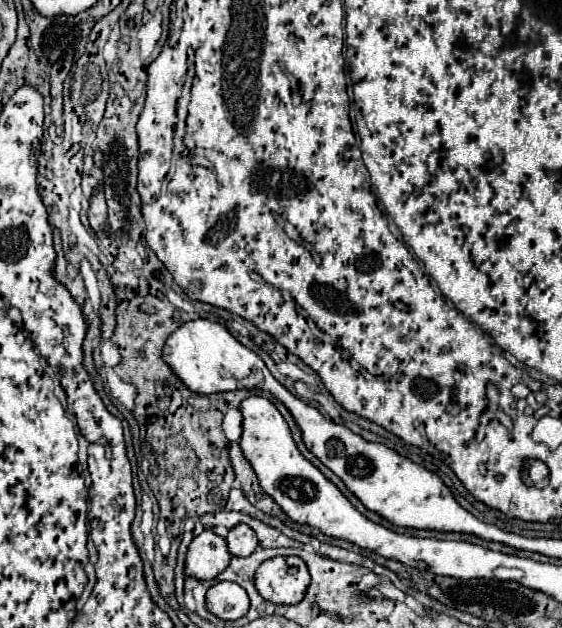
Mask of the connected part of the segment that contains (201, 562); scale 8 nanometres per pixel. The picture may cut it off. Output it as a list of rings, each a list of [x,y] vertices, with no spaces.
[[[203,530],[199,536],[193,538],[189,544],[187,560],[185,560],[185,574],[197,580],[213,580],[221,574],[231,560],[227,542],[211,530]]]

